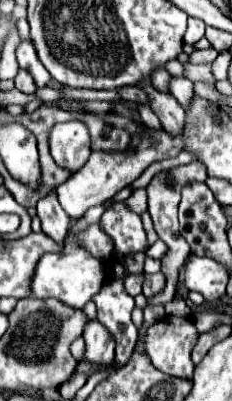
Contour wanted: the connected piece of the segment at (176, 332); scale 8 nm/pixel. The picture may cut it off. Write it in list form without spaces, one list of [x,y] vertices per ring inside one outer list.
[[[166,315],[146,329],[142,345],[156,369],[174,377],[192,379],[194,363],[190,359],[190,351],[198,337],[200,333],[190,317]]]

